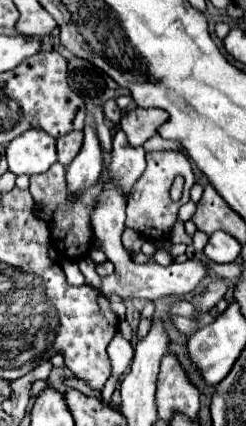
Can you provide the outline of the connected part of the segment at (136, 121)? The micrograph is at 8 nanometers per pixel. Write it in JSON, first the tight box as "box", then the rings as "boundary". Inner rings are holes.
{"box":[120,108,166,148],"boundary":[[[136,108],[136,110],[130,110],[122,116],[120,120],[120,128],[124,130],[126,138],[128,138],[128,144],[132,148],[138,148],[142,146],[150,136],[156,134],[156,128],[158,124],[162,124],[166,120],[166,112],[162,110],[154,110],[154,108]]]}

